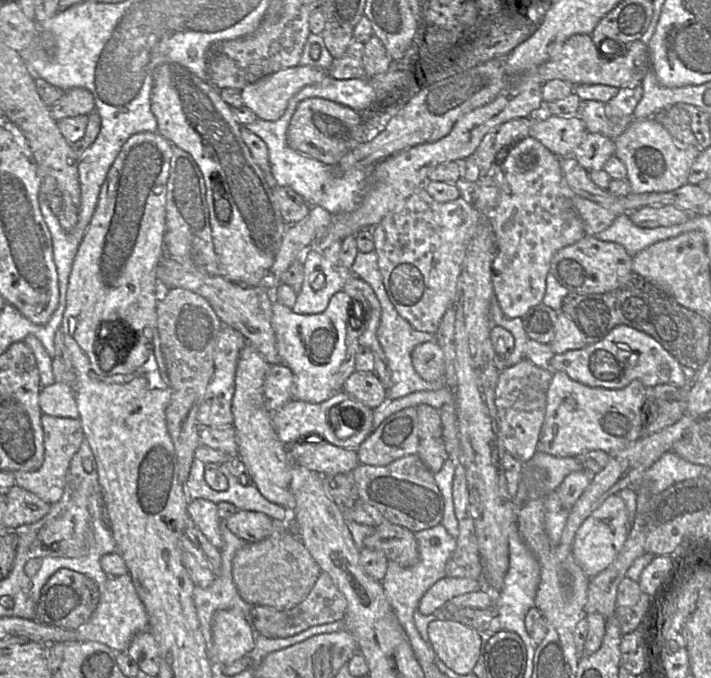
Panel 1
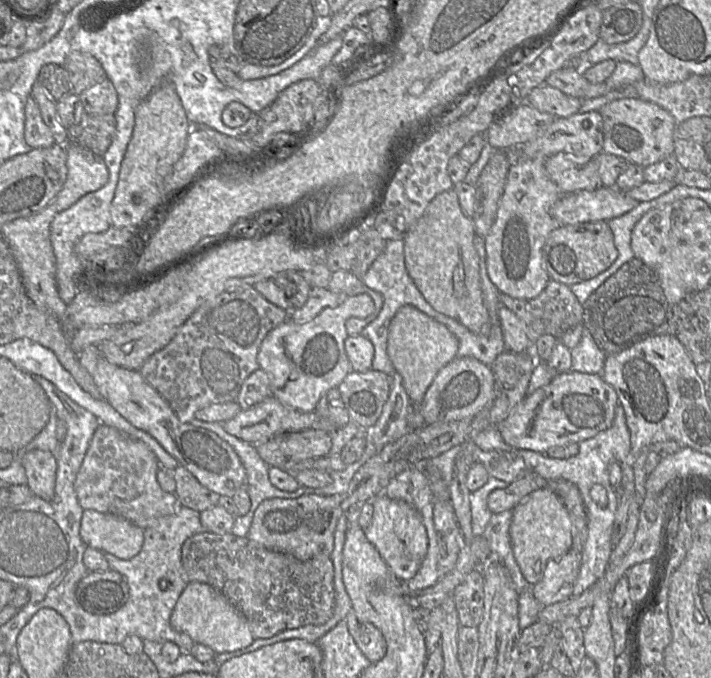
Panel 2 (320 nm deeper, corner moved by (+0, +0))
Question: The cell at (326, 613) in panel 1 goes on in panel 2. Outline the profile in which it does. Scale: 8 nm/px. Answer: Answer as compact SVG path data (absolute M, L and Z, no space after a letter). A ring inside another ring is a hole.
M205 531L194 534L184 542L181 561L189 582L197 581L213 586L238 607L248 621L254 640L271 638L282 631L307 625L321 625L333 615L335 606L333 564L328 556L317 556L302 561L263 548L247 537Z

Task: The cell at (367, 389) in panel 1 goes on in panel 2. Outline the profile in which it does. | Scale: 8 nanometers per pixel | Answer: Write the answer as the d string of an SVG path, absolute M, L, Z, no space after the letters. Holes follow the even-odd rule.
M350 371L337 387L351 422L361 430L373 426L389 397L390 379L379 371Z

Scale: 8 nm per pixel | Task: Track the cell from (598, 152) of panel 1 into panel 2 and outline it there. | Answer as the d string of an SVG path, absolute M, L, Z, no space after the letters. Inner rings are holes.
M557 153L545 160L545 169L562 194L600 187L598 164L594 159Z

